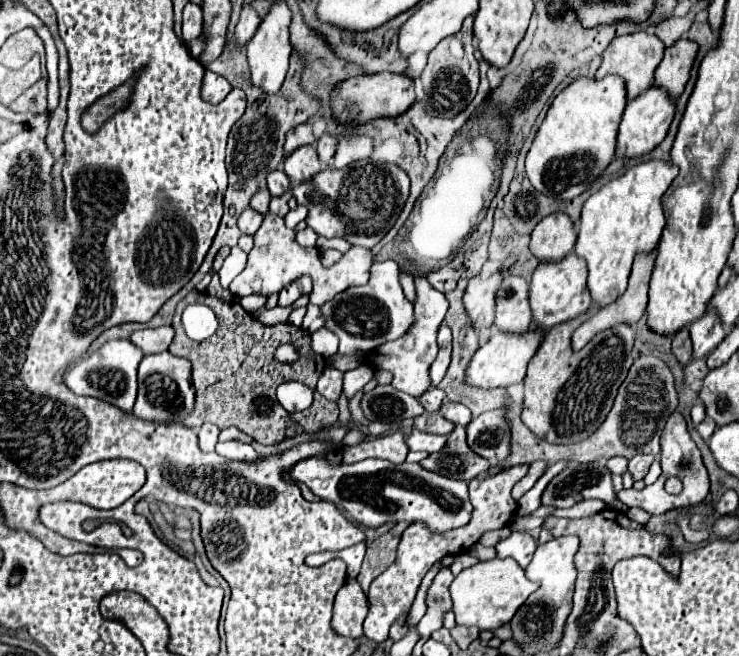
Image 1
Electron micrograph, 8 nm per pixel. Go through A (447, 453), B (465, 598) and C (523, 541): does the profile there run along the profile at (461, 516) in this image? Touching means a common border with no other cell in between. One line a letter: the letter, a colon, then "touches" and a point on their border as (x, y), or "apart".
A: touches (442, 474)
B: apart
C: apart

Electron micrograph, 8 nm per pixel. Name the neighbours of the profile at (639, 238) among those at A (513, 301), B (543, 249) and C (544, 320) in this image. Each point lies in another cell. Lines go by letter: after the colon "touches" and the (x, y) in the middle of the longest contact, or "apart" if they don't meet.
A: apart
B: touches (575, 240)
C: touches (586, 275)

